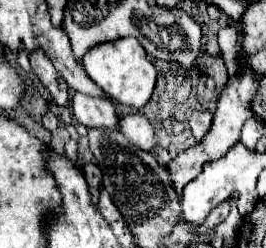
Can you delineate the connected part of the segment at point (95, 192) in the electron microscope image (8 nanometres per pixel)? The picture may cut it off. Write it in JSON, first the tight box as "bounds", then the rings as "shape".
{"bounds":[83,163,101,207],"shape":[[[85,163],[83,165],[83,175],[85,175],[85,181],[89,185],[89,193],[91,193],[91,201],[93,205],[97,207],[99,203],[99,197],[101,197],[101,171],[95,163]]]}

